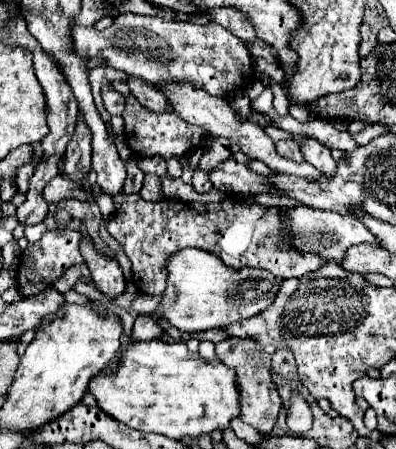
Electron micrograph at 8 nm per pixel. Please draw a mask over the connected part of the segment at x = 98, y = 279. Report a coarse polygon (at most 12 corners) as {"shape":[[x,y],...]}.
{"shape":[[82,240],[82,256],[96,288],[108,298],[126,290],[116,260],[100,256]]}

